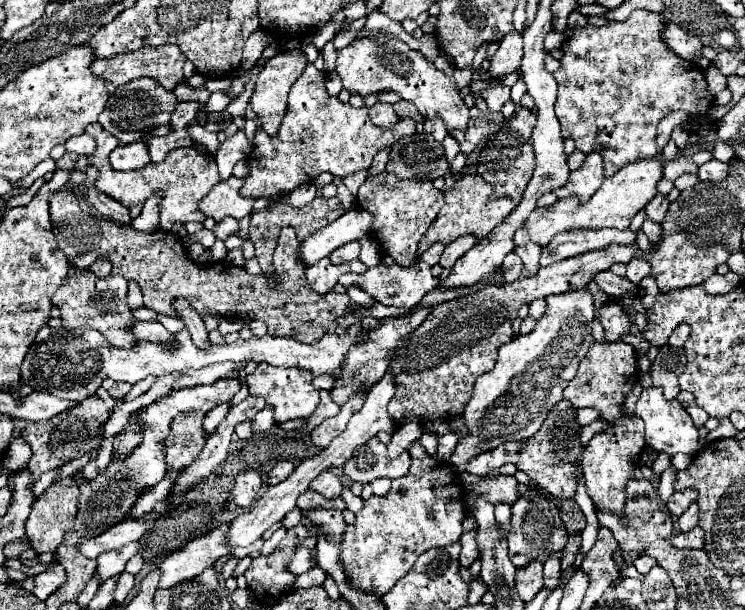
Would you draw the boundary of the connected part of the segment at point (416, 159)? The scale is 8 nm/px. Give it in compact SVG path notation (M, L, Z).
M415 133L393 143L391 159L385 167L387 173L393 173L399 179L417 179L433 181L443 177L449 169L449 163L443 155L443 145L435 143L427 133Z

